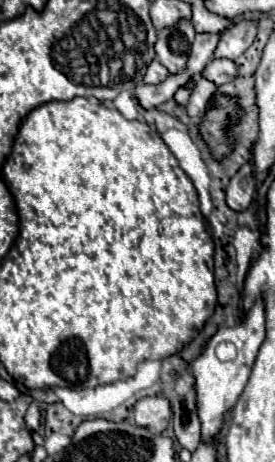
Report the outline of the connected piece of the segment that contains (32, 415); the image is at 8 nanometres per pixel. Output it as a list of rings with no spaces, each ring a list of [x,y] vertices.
[[[31,403],[27,409],[27,415],[25,415],[25,425],[27,425],[27,431],[33,433],[33,431],[39,431],[39,425],[41,425],[41,411],[35,403]]]

